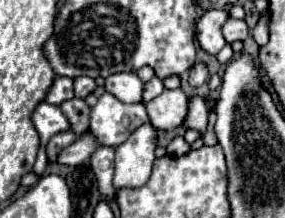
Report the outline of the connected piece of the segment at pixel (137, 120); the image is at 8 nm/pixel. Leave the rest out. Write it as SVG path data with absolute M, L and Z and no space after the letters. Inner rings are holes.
M102 94L96 106L90 110L90 128L100 146L112 146L126 142L128 136L148 122L144 104L124 104L112 94Z

